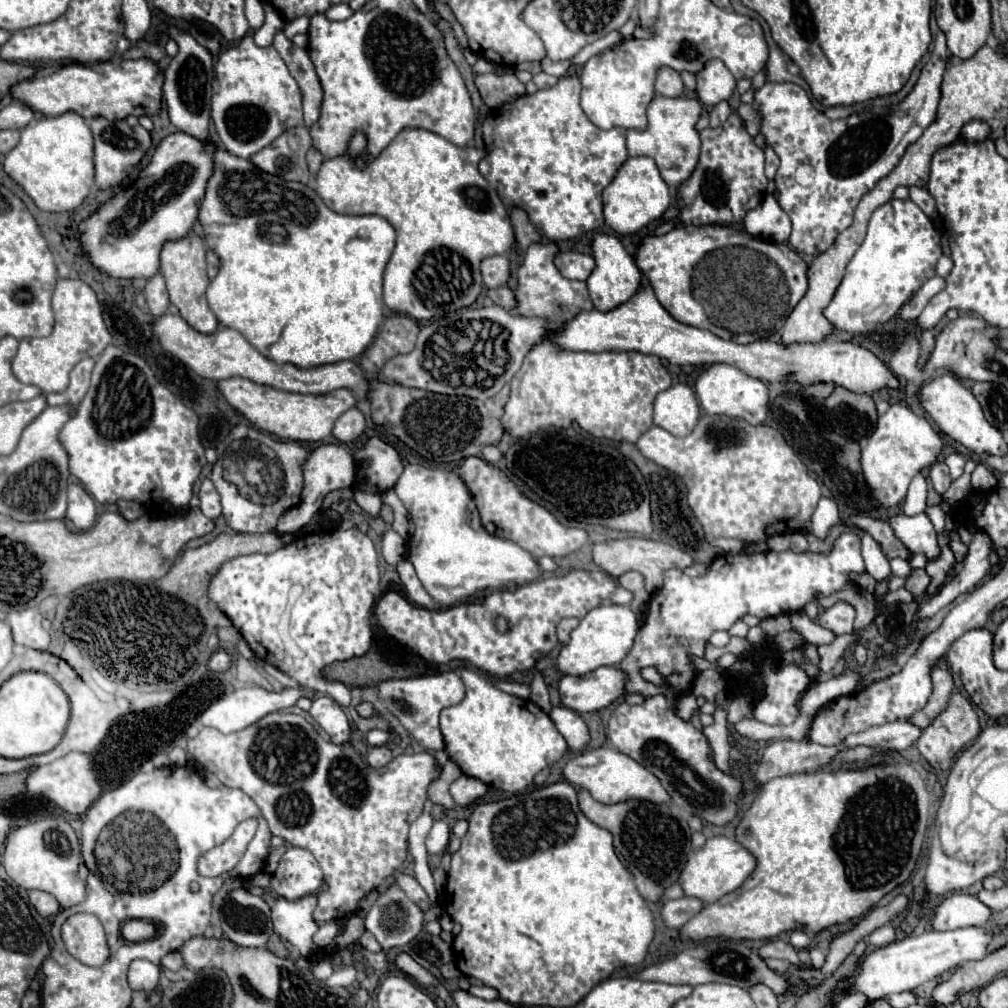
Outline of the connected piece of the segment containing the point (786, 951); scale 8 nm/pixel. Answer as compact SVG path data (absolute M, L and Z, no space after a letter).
M772 940L772 942L764 944L764 946L760 948L760 956L762 956L764 960L766 960L766 958L784 958L784 960L788 960L788 962L792 962L792 964L800 964L796 948L794 948L792 944L782 942L782 940Z

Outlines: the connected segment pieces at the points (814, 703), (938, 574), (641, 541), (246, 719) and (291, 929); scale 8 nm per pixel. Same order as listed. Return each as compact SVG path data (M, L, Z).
M846 670L840 676L832 676L828 680L812 682L804 690L804 694L798 702L798 710L804 716L814 716L828 702L832 702L840 696L852 694L860 682L862 682L862 674L858 670Z
M940 532L940 548L942 548L942 554L940 554L940 558L938 558L936 562L928 562L928 564L926 564L926 574L932 578L932 580L930 580L930 586L928 586L928 590L926 590L928 594L934 594L934 592L944 584L946 572L956 564L954 554L952 554L952 550L946 546L946 542L948 542L946 532Z
M624 538L624 540L608 540L602 544L596 544L592 550L592 558L594 558L596 566L600 566L604 572L608 572L614 578L618 578L620 574L624 574L628 570L640 572L646 580L646 592L650 592L650 594L654 594L656 590L662 588L662 576L666 570L686 568L686 566L694 564L692 556L686 554L684 550L678 550L660 540L646 540L646 538Z
M248 688L244 692L232 692L228 696L222 696L220 700L212 702L202 714L200 714L200 724L202 726L210 726L210 728L216 728L220 730L222 734L230 734L230 732L240 732L244 730L246 726L258 722L260 718L264 718L266 714L270 712L276 712L276 710L284 710L284 708L290 708L294 706L300 698L314 698L316 696L316 690L310 690L310 688L286 688L282 692L266 692L266 690L260 690L260 688Z
M264 894L264 900L272 910L272 922L278 936L296 946L302 956L312 956L318 950L318 946L312 942L312 936L318 930L318 924L312 918L316 896L310 894L298 900L286 900Z

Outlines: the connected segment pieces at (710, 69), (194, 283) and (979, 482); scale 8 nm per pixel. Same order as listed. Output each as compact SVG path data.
M712 60L696 74L696 94L704 106L714 106L722 100L730 100L736 88L736 80L720 60Z
M190 234L186 238L166 242L162 248L162 276L166 280L166 288L170 294L170 302L180 310L180 316L196 330L202 334L214 334L218 330L218 320L212 314L208 302L206 302L206 286L210 284L208 274L206 274L206 250L198 234Z
M978 464L976 470L972 472L972 488L978 492L986 492L996 486L998 486L998 476L984 464Z

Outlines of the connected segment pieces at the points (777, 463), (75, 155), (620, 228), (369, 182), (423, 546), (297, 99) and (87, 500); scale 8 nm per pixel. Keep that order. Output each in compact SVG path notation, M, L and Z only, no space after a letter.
M702 414L696 430L684 438L672 436L664 428L652 426L638 438L638 450L672 472L676 472L688 488L688 504L702 524L704 532L714 538L734 538L746 544L766 540L768 534L790 534L808 530L812 512L822 497L820 483L808 472L796 452L788 446L784 436L770 426L750 426L744 420Z
M64 112L56 118L44 116L30 122L22 130L22 138L18 146L6 154L4 170L24 188L24 192L36 202L40 210L46 210L46 212L76 210L84 202L84 198L90 194L90 188L94 186L94 142L92 142L92 132L88 122L76 112Z
M646 156L628 158L618 170L616 178L602 192L604 220L618 234L634 234L662 218L662 214L672 202L672 198L668 198L668 192L670 190L662 180L652 158L646 158Z
M406 128L376 160L372 160L364 170L358 170L350 156L360 154L364 142L364 134L354 134L348 156L332 158L322 164L316 174L316 192L324 204L338 214L376 214L394 226L398 238L394 254L384 272L384 304L394 314L404 314L418 322L442 318L474 304L484 288L480 262L486 256L510 254L514 244L514 228L510 228L508 210L498 192L478 172L482 154L474 148L472 162L470 148L454 146L452 142L428 130Z
M408 464L394 484L394 492L414 522L414 534L408 540L408 560L414 564L430 598L442 608L456 606L478 590L514 588L540 576L540 568L530 552L512 540L488 534L484 528L470 528L468 502L472 496L456 472Z
M244 36L240 44L218 56L214 70L212 120L220 142L230 154L250 158L270 146L284 130L304 124L300 88L272 46L260 48L254 44L252 36Z
M70 484L68 486L68 510L66 510L66 518L80 532L92 528L94 522L96 522L96 504L94 504L94 498L80 484Z

